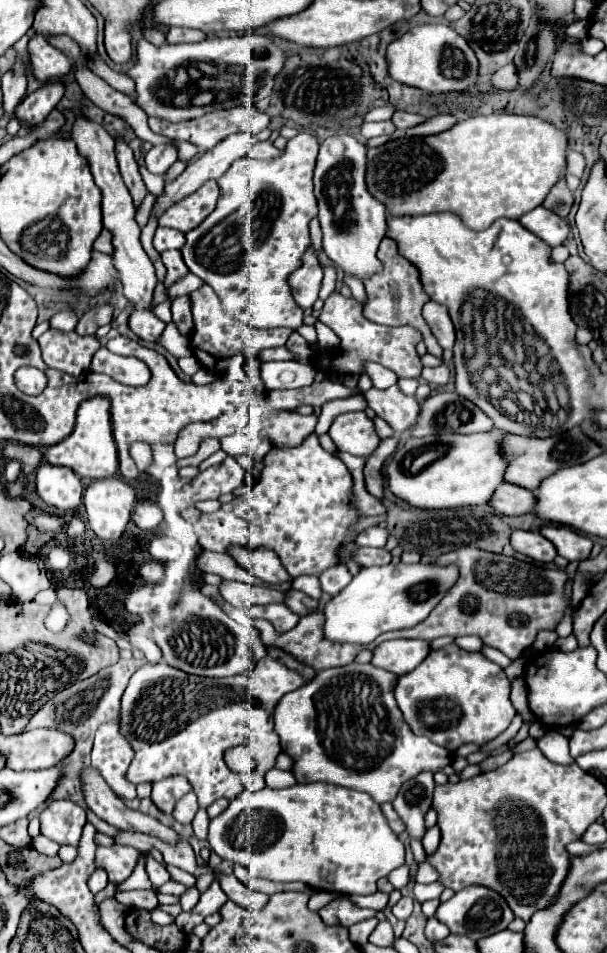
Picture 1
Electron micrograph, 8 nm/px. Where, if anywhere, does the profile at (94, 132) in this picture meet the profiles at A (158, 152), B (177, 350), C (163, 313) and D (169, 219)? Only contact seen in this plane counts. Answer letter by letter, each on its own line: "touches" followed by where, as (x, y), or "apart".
A: apart
B: touches (161, 333)
C: touches (158, 317)
D: apart

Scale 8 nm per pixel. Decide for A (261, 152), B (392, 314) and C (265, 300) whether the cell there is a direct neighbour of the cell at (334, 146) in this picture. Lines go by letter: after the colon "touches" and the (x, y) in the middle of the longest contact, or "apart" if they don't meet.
A: apart
B: touches (379, 261)
C: touches (312, 179)

